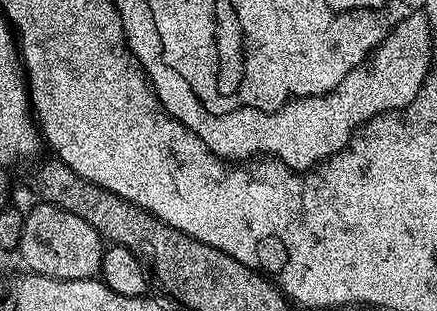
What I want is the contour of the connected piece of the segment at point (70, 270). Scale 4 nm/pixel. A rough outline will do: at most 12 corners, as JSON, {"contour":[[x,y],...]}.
{"contour":[[51,204],[25,213],[17,255],[31,273],[88,280],[104,241]]}

